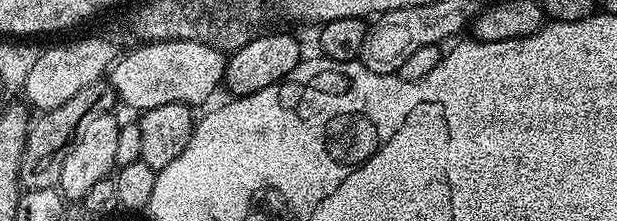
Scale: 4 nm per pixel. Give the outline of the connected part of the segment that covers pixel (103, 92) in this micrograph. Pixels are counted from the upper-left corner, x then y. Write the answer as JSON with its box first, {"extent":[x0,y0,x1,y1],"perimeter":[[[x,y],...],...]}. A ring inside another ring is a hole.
{"extent":[21,82,117,189],"perimeter":[[[98,82],[79,90],[79,94],[67,98],[67,102],[63,102],[63,106],[50,112],[40,113],[29,126],[29,137],[25,143],[21,163],[22,185],[26,189],[57,188],[59,170],[63,170],[61,159],[65,157],[65,153],[77,139],[82,124],[98,112],[113,112],[115,108],[113,104],[117,103],[117,94],[113,90],[113,85],[108,82]]]}

